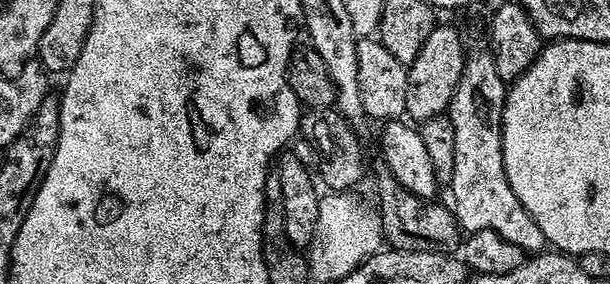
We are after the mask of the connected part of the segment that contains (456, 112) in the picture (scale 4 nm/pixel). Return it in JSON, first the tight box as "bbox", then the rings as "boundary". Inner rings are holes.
{"bbox":[449,48,548,255],"boundary":[[[472,48],[465,59],[465,67],[461,71],[461,79],[455,88],[455,94],[451,100],[451,107],[449,110],[449,116],[453,123],[453,136],[457,139],[457,144],[453,150],[453,171],[455,174],[451,177],[449,188],[451,188],[451,197],[455,200],[453,212],[455,218],[459,220],[460,230],[466,231],[467,233],[476,233],[477,231],[485,231],[486,229],[489,231],[497,231],[497,235],[501,235],[501,239],[509,239],[509,243],[517,243],[517,247],[521,247],[524,254],[534,255],[544,252],[548,240],[547,236],[541,231],[541,227],[537,227],[537,223],[529,215],[529,211],[525,211],[521,199],[517,199],[513,187],[509,187],[509,179],[505,175],[505,163],[503,162],[503,104],[507,98],[507,90],[508,86],[501,79],[501,75],[497,75],[497,63],[495,62],[494,52],[492,52],[490,48],[475,50]]]}

